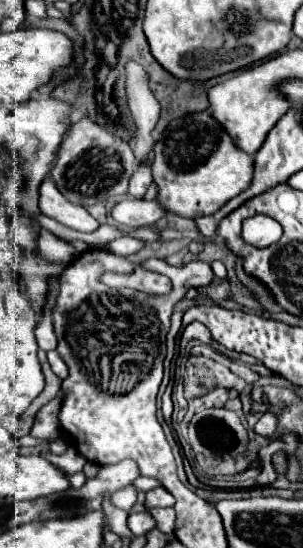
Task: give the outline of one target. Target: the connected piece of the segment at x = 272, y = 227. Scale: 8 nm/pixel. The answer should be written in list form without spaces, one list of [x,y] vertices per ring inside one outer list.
[[[256,215],[246,219],[242,225],[242,237],[246,243],[256,247],[268,247],[282,237],[282,227],[266,215]]]

